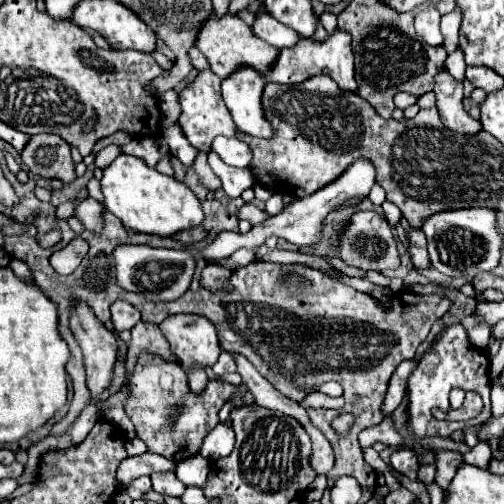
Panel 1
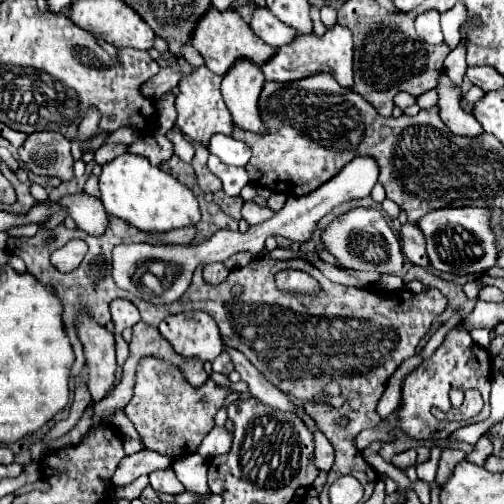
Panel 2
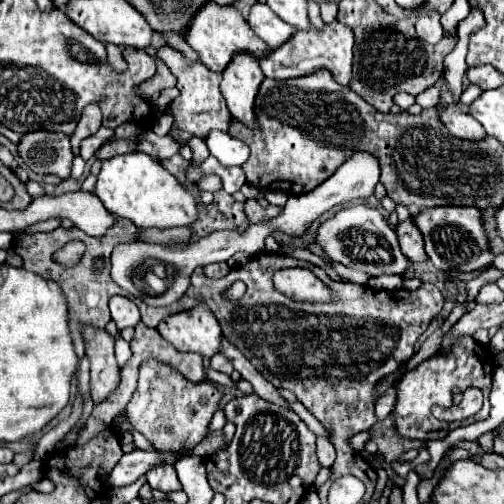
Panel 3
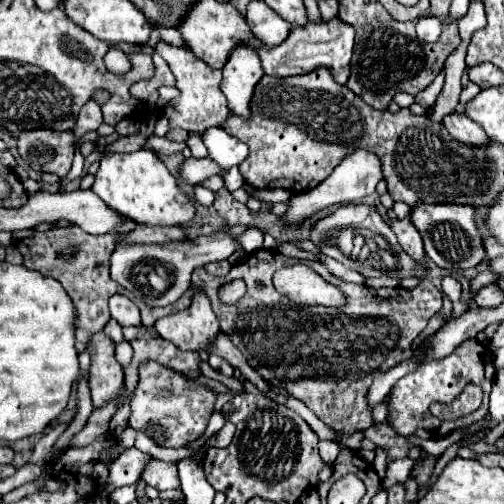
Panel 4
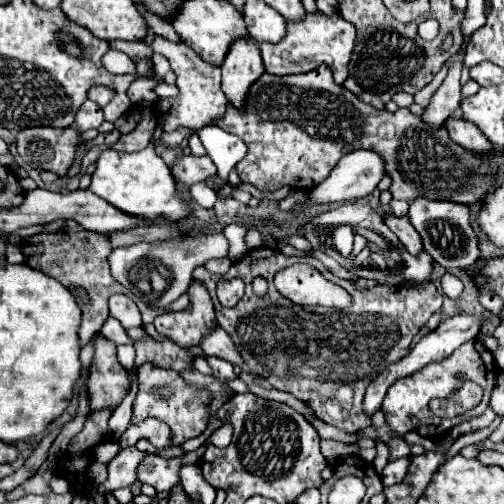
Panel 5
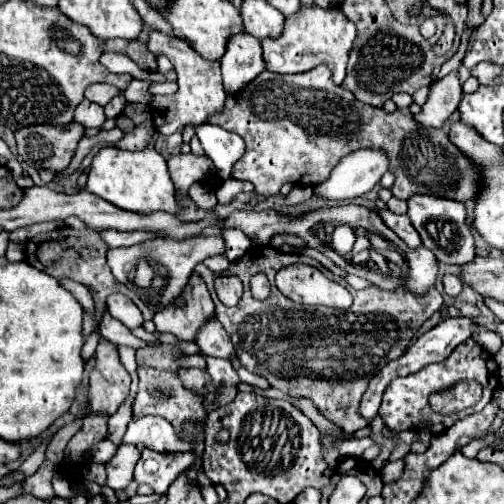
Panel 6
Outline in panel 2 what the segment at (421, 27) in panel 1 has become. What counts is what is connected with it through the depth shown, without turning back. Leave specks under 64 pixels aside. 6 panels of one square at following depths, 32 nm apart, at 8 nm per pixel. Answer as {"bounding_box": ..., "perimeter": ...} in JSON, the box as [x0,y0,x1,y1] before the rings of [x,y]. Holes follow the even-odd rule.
{"bounding_box":[416,10,443,45],"perimeter":[[[427,10],[416,18],[416,33],[422,42],[436,45],[443,41],[440,28],[440,13],[437,10]]]}

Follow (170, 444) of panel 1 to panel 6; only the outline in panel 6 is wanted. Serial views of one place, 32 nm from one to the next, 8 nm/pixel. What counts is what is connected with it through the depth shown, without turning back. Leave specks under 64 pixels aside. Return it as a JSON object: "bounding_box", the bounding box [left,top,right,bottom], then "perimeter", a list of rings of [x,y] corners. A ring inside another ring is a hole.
{"bounding_box":[134,366,206,432],"perimeter":[[[138,366],[138,394],[134,400],[134,416],[162,416],[166,418],[176,432],[180,432],[182,422],[184,420],[206,420],[204,414],[204,404],[202,404],[202,396],[184,388],[178,374],[176,372],[168,372],[168,370],[156,370],[150,366]]]}

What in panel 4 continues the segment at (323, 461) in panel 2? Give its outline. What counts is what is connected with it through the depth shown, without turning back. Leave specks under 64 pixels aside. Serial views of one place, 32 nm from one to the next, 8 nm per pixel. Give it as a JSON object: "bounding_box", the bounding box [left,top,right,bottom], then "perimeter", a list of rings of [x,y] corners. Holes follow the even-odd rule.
{"bounding_box":[320,440,342,466],"perimeter":[[[320,440],[320,456],[322,456],[322,460],[330,466],[334,460],[336,460],[336,456],[342,452],[342,446],[338,444],[338,442],[334,442],[334,440]]]}

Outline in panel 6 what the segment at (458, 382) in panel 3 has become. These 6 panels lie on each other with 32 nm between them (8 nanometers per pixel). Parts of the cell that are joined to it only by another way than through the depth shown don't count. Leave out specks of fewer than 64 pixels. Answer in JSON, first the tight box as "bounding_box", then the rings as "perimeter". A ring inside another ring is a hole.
{"bounding_box":[380,340,500,436],"perimeter":[[[466,340],[464,344],[460,344],[460,348],[454,348],[452,350],[452,356],[448,356],[444,362],[440,364],[428,364],[428,368],[422,368],[420,372],[412,374],[412,376],[406,376],[406,378],[396,378],[392,380],[392,384],[386,388],[384,396],[382,396],[382,404],[380,404],[380,418],[384,420],[384,424],[392,430],[410,430],[412,426],[414,428],[420,428],[420,426],[426,426],[430,424],[432,426],[432,432],[434,436],[438,436],[440,432],[444,432],[446,428],[450,428],[456,420],[468,416],[468,414],[474,414],[476,410],[472,408],[466,408],[464,412],[454,412],[450,416],[446,414],[438,414],[430,408],[430,402],[428,402],[428,396],[430,392],[436,392],[436,390],[446,390],[450,388],[454,382],[458,380],[478,380],[484,388],[484,394],[482,394],[482,400],[480,400],[480,410],[490,402],[492,394],[494,394],[494,388],[500,386],[500,376],[498,376],[498,366],[494,362],[494,358],[484,352],[474,340]]]}

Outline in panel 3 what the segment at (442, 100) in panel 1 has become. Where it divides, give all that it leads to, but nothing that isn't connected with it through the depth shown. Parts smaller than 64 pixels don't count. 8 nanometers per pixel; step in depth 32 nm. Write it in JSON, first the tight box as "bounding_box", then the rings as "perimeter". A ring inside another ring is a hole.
{"bounding_box":[440,86,486,142],"perimeter":[[[442,86],[442,92],[440,92],[440,100],[444,100],[448,104],[446,112],[440,116],[440,120],[444,122],[444,126],[448,128],[450,136],[456,136],[460,140],[470,140],[470,142],[480,142],[486,138],[486,132],[484,128],[470,116],[470,114],[464,114],[458,110],[456,104],[452,104],[452,98],[450,94],[446,92],[446,86]]]}

